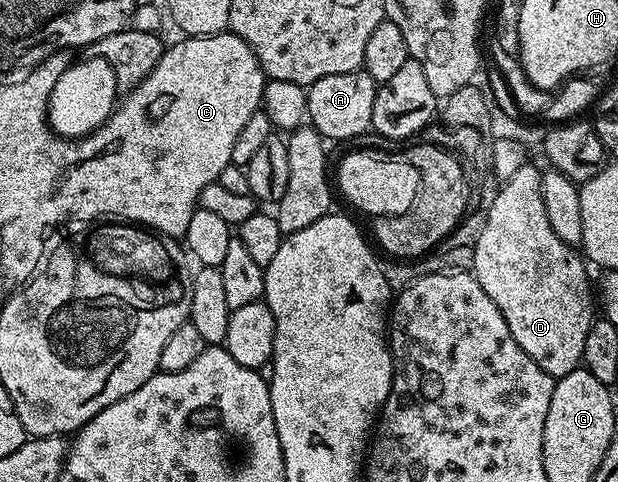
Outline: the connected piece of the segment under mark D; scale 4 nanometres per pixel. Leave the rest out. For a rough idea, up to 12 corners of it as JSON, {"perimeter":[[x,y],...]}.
{"perimeter":[[542,170],[501,183],[474,278],[556,380],[596,317],[588,262],[548,224]]}

